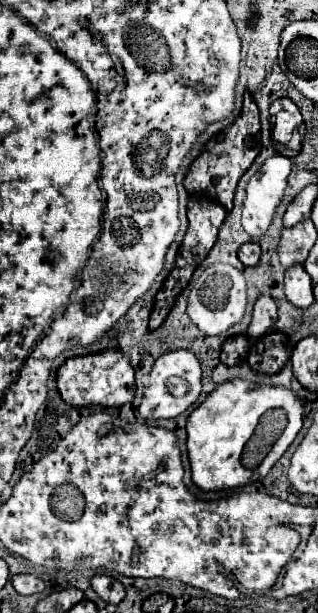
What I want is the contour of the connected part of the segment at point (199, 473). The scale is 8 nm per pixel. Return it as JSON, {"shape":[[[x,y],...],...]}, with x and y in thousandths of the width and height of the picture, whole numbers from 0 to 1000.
{"shape":[[[736,618],[686,628],[629,664],[616,664],[591,680],[591,749],[604,765],[604,785],[635,801],[692,801],[692,798],[742,798],[780,791],[824,775],[805,768],[780,768],[755,755],[755,739],[780,716],[792,713],[811,684],[843,667],[893,667],[906,687],[950,684],[950,654],[899,631],[818,631],[780,625],[767,618]]]}

